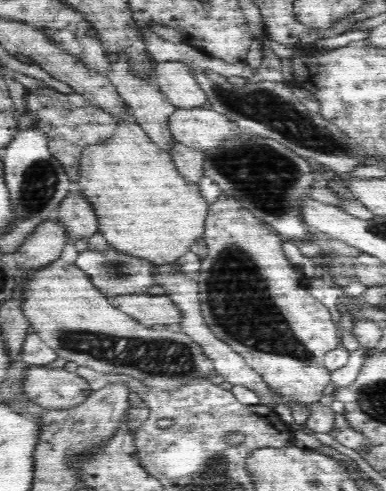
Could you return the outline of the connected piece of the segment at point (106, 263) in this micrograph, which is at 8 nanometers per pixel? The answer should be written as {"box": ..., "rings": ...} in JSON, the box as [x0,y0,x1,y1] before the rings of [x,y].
{"box":[75,247,156,296],"rings":[[[113,247],[107,248],[105,252],[91,250],[89,248],[83,253],[79,253],[75,265],[84,269],[90,277],[93,284],[107,296],[119,296],[124,294],[147,293],[156,282],[152,277],[152,268],[155,267],[147,260],[137,259],[130,255],[122,255],[121,252],[114,251]]]}

